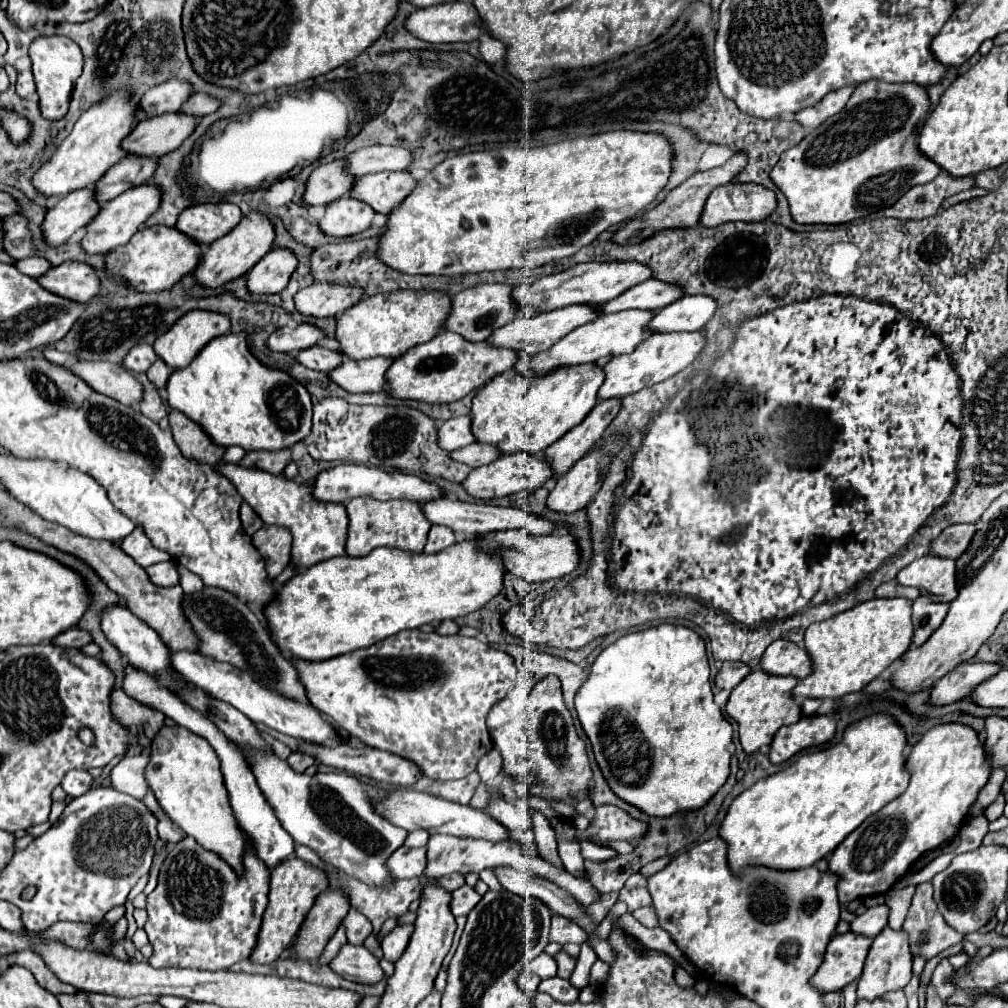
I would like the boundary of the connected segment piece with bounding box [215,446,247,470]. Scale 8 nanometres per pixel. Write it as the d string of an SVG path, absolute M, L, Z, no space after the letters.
M231 446L227 448L224 457L217 463L215 469L217 470L217 466L222 465L222 463L239 463L240 460L246 455L246 453L247 451L239 446Z

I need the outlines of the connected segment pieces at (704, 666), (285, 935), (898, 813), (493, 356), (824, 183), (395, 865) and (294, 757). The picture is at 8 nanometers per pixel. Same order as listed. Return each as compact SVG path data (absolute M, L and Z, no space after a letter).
M662 623L658 627L648 627L644 631L634 631L634 633L626 633L624 637L620 637L618 641L614 641L612 645L608 645L606 649L600 651L600 655L596 657L596 661L590 667L588 679L582 683L580 691L576 693L574 699L576 705L576 713L578 719L592 743L592 751L594 757L598 761L598 767L602 769L604 779L608 781L608 785L612 787L612 791L624 799L626 803L632 803L636 807L640 807L644 813L652 815L652 817L670 817L674 813L682 813L682 811L694 811L700 809L702 805L706 805L706 801L724 785L724 781L728 779L730 773L730 753L728 753L728 745L732 741L732 725L730 721L722 715L722 709L716 705L714 701L714 693L710 687L710 665L708 665L708 657L706 657L706 643L704 639L692 631L690 627L684 625L670 625L670 623Z
M290 857L290 859L282 861L278 867L274 867L272 877L270 877L268 907L264 911L258 943L250 955L250 961L260 963L260 965L268 965L276 957L280 957L282 951L294 941L294 937L304 921L304 915L310 911L316 897L326 889L328 889L328 877L324 875L324 871L320 871L318 867L306 863L298 857Z
M940 723L932 727L912 749L908 755L908 767L912 767L912 779L908 789L896 797L892 803L884 805L876 815L870 815L840 847L830 855L830 871L838 873L842 881L838 883L840 903L848 903L856 897L868 897L872 893L888 893L894 883L898 883L908 869L922 857L924 853L938 849L944 841L956 837L962 823L968 817L968 809L978 797L980 790L988 783L992 765L986 753L984 743L978 733L970 725L962 723Z
M440 331L428 343L412 347L412 351L406 351L400 359L392 363L392 367L386 373L388 391L400 399L452 403L462 399L470 391L482 387L494 375L510 371L516 359L518 355L512 349L494 347L488 341L472 343L466 341L462 335L454 335L452 331Z
M866 81L866 83L860 83L856 87L856 91L852 93L850 101L846 103L846 107L838 113L838 115L832 115L830 119L826 119L820 127L816 127L812 133L808 133L796 147L788 149L782 153L780 161L776 163L776 167L772 169L770 177L772 181L784 191L784 195L788 197L788 203L790 203L790 213L794 217L794 221L798 223L848 223L848 221L854 221L854 219L860 219L860 217L868 217L872 213L876 213L878 209L884 209L884 207L890 207L892 203L896 203L896 199L900 199L900 195L904 195L904 191L912 189L914 185L920 185L920 183L930 183L932 179L936 179L936 175L942 173L942 167L936 165L932 159L928 159L926 155L922 155L922 151L918 149L918 143L916 143L916 135L918 135L918 123L924 121L928 117L928 111L930 111L930 97L928 97L928 91L922 87L922 85L916 85L916 83L886 83L886 81Z
M402 845L396 853L392 853L392 859L388 859L390 873L396 879L420 877L424 873L426 865L428 865L428 857L426 857L426 849L424 847L410 849L410 847Z
M296 751L296 753L292 753L290 757L288 757L288 765L294 769L294 771L298 771L298 773L304 773L310 765L314 765L316 763L316 759L312 759L312 755L302 755L300 751Z

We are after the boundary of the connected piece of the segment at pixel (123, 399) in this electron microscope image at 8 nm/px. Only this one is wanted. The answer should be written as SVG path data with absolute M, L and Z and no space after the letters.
M78 361L70 371L84 379L94 391L108 395L124 405L134 405L142 399L142 385L124 367L108 361Z

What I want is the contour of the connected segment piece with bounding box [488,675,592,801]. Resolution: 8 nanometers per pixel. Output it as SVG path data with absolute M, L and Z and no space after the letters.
M548 675L548 679L540 679L536 687L524 701L502 699L488 713L488 729L490 737L494 729L500 729L508 721L518 721L526 709L528 735L522 737L522 749L518 753L510 753L510 759L504 759L502 769L518 781L526 781L530 785L530 793L542 799L584 799L586 791L592 787L592 769L586 755L586 745L578 737L572 715L564 705L560 679Z

